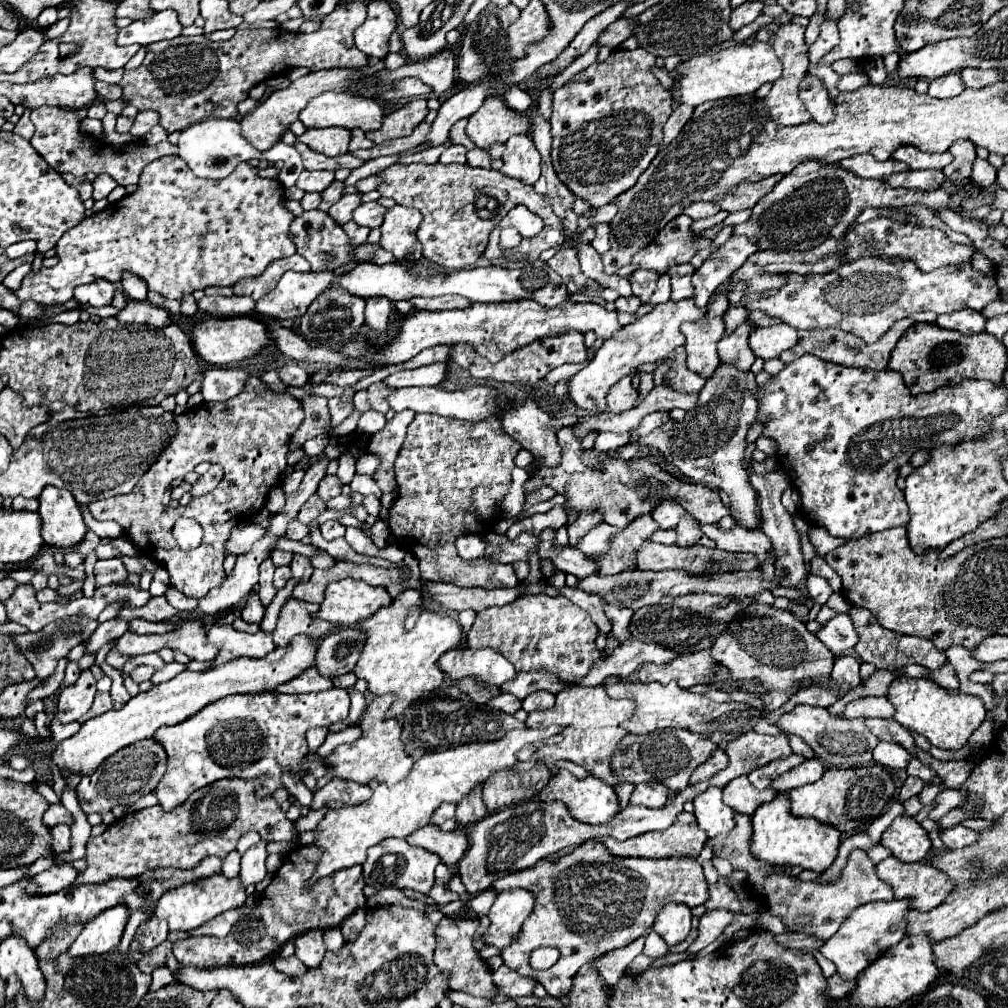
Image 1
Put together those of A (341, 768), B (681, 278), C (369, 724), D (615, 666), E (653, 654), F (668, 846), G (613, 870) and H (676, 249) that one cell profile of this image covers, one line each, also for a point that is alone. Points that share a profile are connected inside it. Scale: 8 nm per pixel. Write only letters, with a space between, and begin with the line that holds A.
A C
B
D E
F
G
H

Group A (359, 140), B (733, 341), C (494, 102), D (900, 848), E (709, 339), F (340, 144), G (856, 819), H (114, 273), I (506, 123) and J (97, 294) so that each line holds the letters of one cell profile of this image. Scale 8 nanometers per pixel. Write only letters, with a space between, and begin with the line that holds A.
A
B
C I
D
E
F
G
H
J

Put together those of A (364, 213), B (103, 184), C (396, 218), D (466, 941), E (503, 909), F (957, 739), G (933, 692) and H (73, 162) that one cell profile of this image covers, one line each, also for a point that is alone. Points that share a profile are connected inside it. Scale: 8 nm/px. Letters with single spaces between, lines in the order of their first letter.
A
B
C
D
E
F G
H

